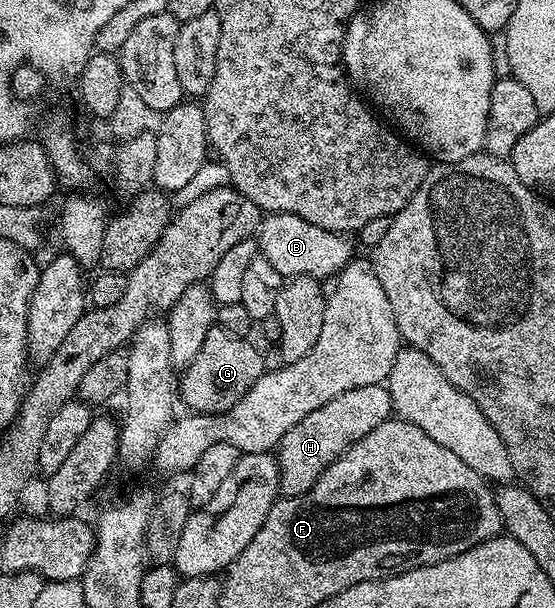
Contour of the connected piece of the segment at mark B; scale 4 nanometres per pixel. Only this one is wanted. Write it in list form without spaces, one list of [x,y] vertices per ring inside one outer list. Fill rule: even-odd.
[[[285,212],[265,215],[256,235],[259,253],[270,262],[270,266],[273,266],[280,276],[309,276],[319,280],[342,272],[345,265],[353,259],[354,252],[349,240],[349,237],[341,233],[323,230],[320,226],[306,222],[304,218]]]

